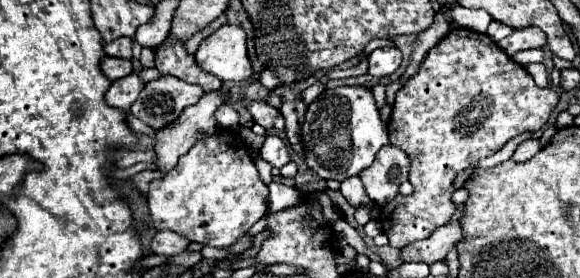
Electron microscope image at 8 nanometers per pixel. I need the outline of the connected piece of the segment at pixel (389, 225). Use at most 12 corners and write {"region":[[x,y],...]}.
{"region":[[448,32],[398,90],[400,250],[456,210],[454,178],[538,132],[560,96],[488,34]]}

